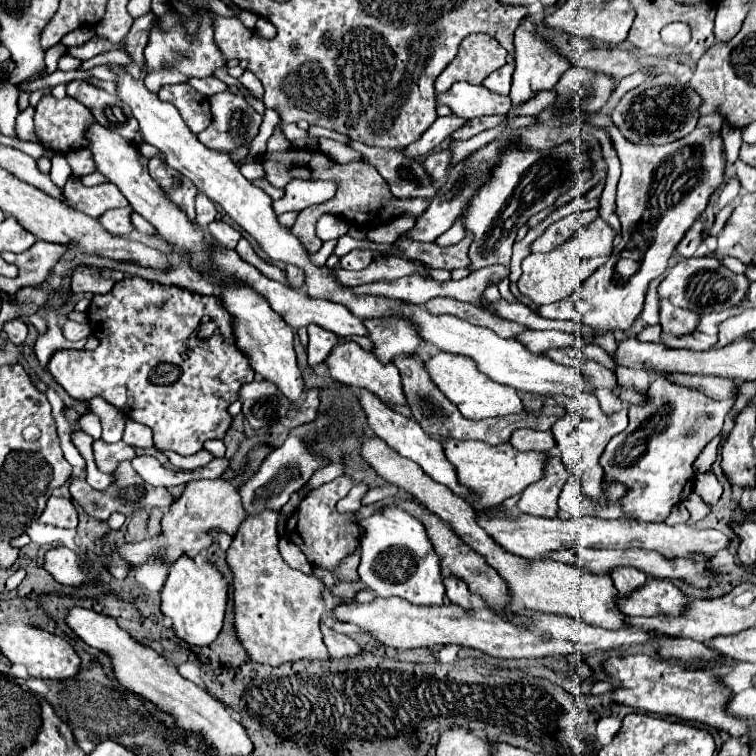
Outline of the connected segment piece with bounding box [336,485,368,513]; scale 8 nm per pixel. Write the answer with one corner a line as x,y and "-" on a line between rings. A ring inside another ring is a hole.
356,485
356,491
350,491
342,501
338,501
336,511
340,511
340,513
348,513
348,511
358,509
358,507
360,507
360,499
362,499
362,495
364,495
366,491
368,491
366,485

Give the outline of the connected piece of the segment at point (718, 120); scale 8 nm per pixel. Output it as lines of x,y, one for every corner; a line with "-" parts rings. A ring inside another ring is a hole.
715,113
714,115
700,118
696,127
708,127
714,132
715,135
719,135
723,123
724,119
722,119
722,116
719,113

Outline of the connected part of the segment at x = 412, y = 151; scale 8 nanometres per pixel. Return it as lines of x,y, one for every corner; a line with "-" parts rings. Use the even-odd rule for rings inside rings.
448,115
448,117
438,117
424,133
420,139
416,139
414,143
410,143
408,147
404,147
400,153
404,153
404,157
418,157
418,155
426,155
430,153
436,145
440,145
444,139
448,139
458,127
462,127
466,123
466,119

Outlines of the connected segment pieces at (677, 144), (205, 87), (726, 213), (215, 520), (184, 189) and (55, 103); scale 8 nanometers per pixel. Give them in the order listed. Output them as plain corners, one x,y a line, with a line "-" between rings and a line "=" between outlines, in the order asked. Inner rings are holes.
616,129
614,133
610,131
610,139
616,147
616,153
622,163
622,177
618,181
618,193
616,193
616,209
614,213
618,215
622,223
622,241
614,247
612,257
598,267
588,279
582,289
576,289
566,301
542,305
536,309
536,313
544,319
570,319
570,313
578,311
578,321
582,325
592,327
598,333
606,331
628,331
638,315
642,313
642,303
648,291
648,285
652,279
664,275
668,271
668,261
684,237
684,233
690,229
690,225
695,222
701,222
706,228
708,218
705,214
706,203
710,195
718,189
722,183
722,173
724,173
724,159
722,159
722,139
712,137
708,129
694,129
690,135
668,143
668,145
636,145
630,143
622,137
622,133
-
622,255
632,255
632,261
636,263
636,271
632,275
622,275
618,273
616,265
=
204,77
204,79
194,79
194,81
188,81
202,97
212,97
216,93
224,93
228,91
228,85
224,81
220,81
218,77
=
732,204
726,205
723,207
716,215
715,215
715,221
713,223
713,226
710,230
704,230
705,235
713,235
717,236
720,231
724,228
724,225
726,225
726,221
728,220
728,217
730,217
732,211
734,209
734,206
=
265,443
263,447
254,447
250,453
252,465
248,465
244,475
238,475
234,481
224,481
224,479
208,479
193,480
186,484
184,493
170,505
168,513
164,513
162,517
162,531
158,537
154,539
144,539
138,543
122,543
116,547
120,559
124,559
128,563
128,567
142,567
146,565
152,557
158,557
162,553
162,559
166,563
174,563
176,559
180,559
182,555
188,557
196,557
198,551
208,549
212,545
212,537
208,535
208,529
218,527
222,531
226,531
230,537
236,535
242,517
246,517
242,503
240,503
240,485
244,479
250,479
250,475
254,473
254,469
258,469
258,465
262,463
262,459
273,450
=
152,159
148,163
148,171
150,171
150,177
154,181
158,181
158,185
166,193
166,197
170,201
174,201
174,205
178,209
182,209
190,221
194,221
194,215
196,215
194,213
194,195
198,193
194,189
194,183
186,181
186,177
182,177
182,173
170,169
168,165
164,165
158,159
=
44,97
36,105
34,123
44,147
56,153
70,153
86,145
86,121
94,121
90,111
76,99

